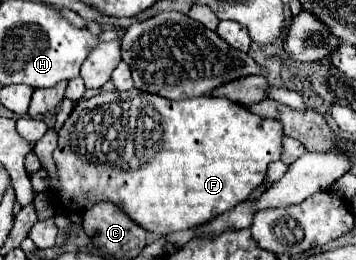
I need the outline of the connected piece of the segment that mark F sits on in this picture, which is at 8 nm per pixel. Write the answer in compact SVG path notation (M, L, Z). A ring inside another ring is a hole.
M128 90L128 92L102 92L94 98L88 100L80 100L70 118L66 120L66 124L60 128L58 132L58 148L54 150L54 162L58 166L58 178L60 178L60 186L62 190L58 192L58 204L62 206L62 210L72 210L72 212L84 212L88 208L92 208L96 202L108 200L114 202L116 206L120 206L122 210L126 210L126 214L130 218L134 218L140 226L144 226L144 230L154 232L154 234L168 234L168 232L176 232L176 230L188 230L194 226L200 226L220 214L224 214L226 210L234 208L236 204L244 202L250 192L254 188L258 188L266 176L266 168L272 160L280 160L282 156L282 124L278 120L272 118L260 118L258 114L250 112L248 108L230 102L228 98L214 98L214 96L198 96L198 98L186 98L180 102L172 102L166 98L160 98L156 94L148 94L148 92L140 92L140 90Z

